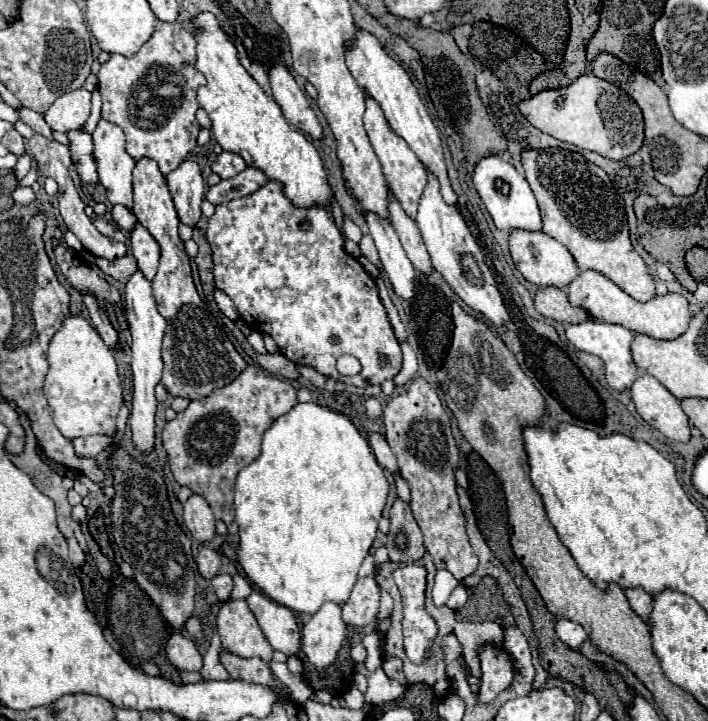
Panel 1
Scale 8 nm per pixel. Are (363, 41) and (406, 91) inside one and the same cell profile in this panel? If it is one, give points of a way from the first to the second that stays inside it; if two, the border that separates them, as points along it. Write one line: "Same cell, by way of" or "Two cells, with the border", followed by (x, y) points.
Same cell, by way of (380, 68)

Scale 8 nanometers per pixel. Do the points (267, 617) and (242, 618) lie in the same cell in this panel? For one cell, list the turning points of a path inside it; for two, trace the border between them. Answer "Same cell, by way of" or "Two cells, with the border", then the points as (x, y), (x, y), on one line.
Two cells, with the border (245, 599), (249, 609), (254, 613), (266, 640), (268, 640), (275, 651)

